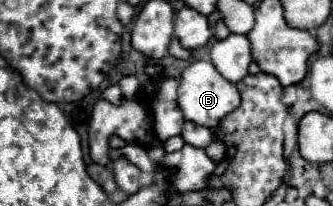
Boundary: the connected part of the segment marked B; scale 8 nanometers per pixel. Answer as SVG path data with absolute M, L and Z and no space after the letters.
M194 61L190 67L184 69L180 75L180 87L178 87L178 107L184 113L186 121L216 129L220 121L232 113L240 105L240 91L236 89L234 83L226 81L212 61Z

